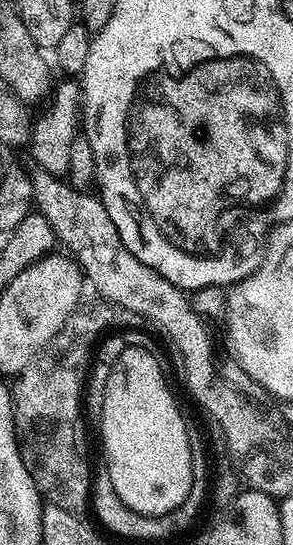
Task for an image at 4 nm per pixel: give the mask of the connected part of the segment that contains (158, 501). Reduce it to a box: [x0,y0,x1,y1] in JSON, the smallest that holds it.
[98,346,193,515]

